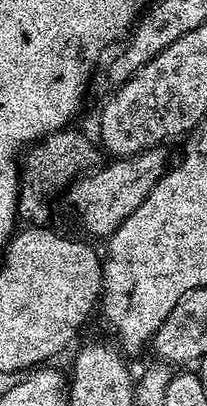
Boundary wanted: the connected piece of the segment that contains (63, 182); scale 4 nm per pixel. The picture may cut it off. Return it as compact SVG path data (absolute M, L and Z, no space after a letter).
M72 129L59 130L56 134L48 134L40 141L31 143L19 159L20 191L16 197L16 213L25 223L33 226L51 223L56 193L59 190L60 193L67 191L77 178L101 165L101 147L95 141L92 143L82 131Z

